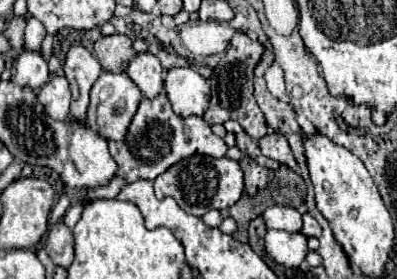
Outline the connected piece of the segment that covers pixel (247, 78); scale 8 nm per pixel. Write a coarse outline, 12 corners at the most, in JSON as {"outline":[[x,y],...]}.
{"outline":[[232,36],[214,68],[208,124],[238,120],[254,140],[268,132],[254,100],[264,46]]}

